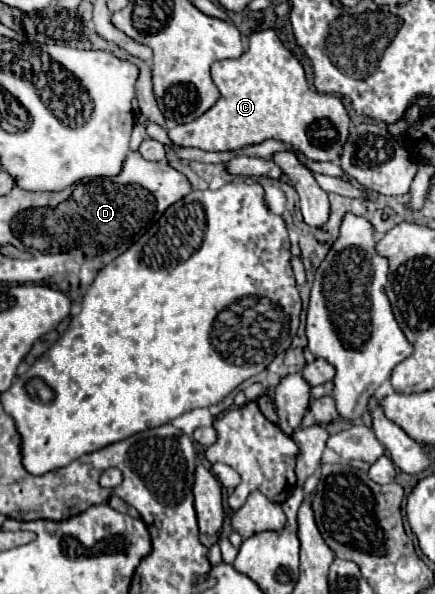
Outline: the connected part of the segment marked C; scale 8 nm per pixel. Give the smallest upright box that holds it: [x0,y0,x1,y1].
[169,29,349,161]

